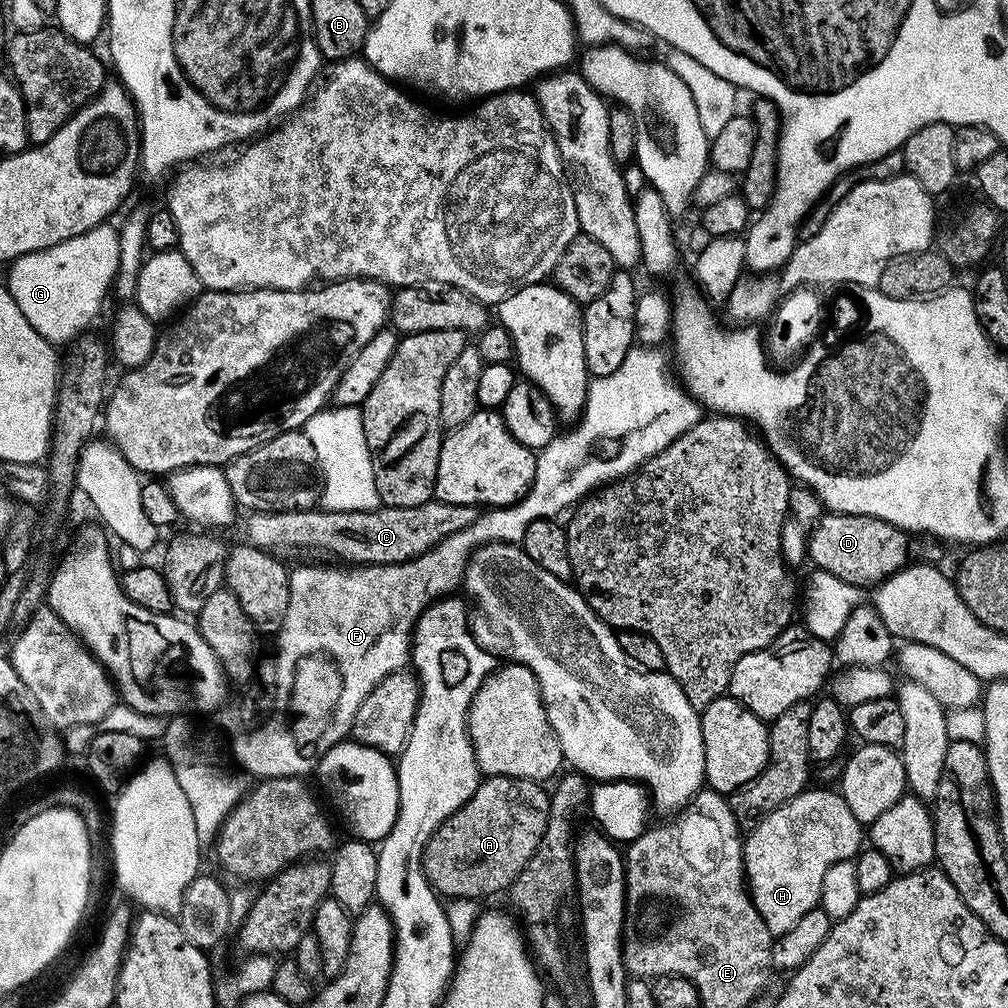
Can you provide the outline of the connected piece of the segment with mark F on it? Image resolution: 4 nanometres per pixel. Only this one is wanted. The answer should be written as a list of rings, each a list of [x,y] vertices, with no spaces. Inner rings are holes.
[[[633,346],[626,354],[622,366],[618,366],[618,370],[614,370],[614,374],[606,374],[605,376],[597,376],[589,383],[588,397],[586,398],[586,406],[584,412],[580,415],[579,420],[575,421],[573,432],[557,435],[555,440],[551,440],[545,448],[539,449],[536,457],[536,481],[530,486],[530,490],[516,504],[508,504],[504,508],[488,508],[481,511],[478,519],[470,526],[466,526],[466,530],[458,530],[458,534],[450,534],[450,538],[442,538],[442,542],[438,546],[434,546],[426,554],[420,555],[416,559],[407,560],[404,563],[396,564],[376,564],[363,565],[355,568],[341,568],[342,570],[332,570],[330,568],[322,568],[320,566],[300,566],[292,568],[289,571],[288,581],[290,582],[290,603],[286,608],[286,616],[283,624],[276,633],[276,653],[274,659],[276,662],[276,702],[272,711],[272,715],[268,717],[261,725],[245,731],[244,735],[237,738],[234,744],[235,760],[248,772],[259,779],[268,779],[270,777],[303,777],[304,773],[312,771],[319,765],[321,757],[324,756],[326,750],[332,749],[336,744],[340,743],[350,733],[356,712],[360,708],[360,704],[364,702],[364,698],[372,692],[378,683],[388,675],[403,671],[411,661],[411,642],[412,632],[416,626],[417,618],[421,616],[429,605],[433,604],[439,598],[447,597],[455,588],[459,589],[464,583],[464,572],[468,568],[468,559],[479,550],[484,544],[520,544],[526,534],[526,526],[530,526],[530,522],[538,522],[549,518],[559,517],[563,508],[571,509],[580,503],[585,496],[589,495],[593,490],[599,489],[605,482],[615,482],[633,472],[646,463],[651,456],[656,456],[662,450],[666,450],[666,446],[670,446],[670,442],[677,440],[683,432],[688,432],[690,426],[694,426],[702,419],[702,408],[697,401],[688,395],[687,391],[675,379],[674,381],[668,377],[668,372],[651,356],[649,349],[644,346]]]

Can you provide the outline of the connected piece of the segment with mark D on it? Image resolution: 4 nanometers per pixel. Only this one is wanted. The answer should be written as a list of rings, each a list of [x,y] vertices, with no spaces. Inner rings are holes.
[[[840,512],[825,514],[808,536],[808,560],[819,571],[834,574],[847,584],[879,585],[909,563],[909,533],[873,516],[844,516]]]

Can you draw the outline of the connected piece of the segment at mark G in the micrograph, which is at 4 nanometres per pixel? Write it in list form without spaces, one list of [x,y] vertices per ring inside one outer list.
[[[105,222],[89,232],[78,234],[58,246],[50,246],[41,252],[27,252],[11,261],[7,269],[8,293],[18,302],[18,310],[26,314],[26,322],[53,342],[75,341],[83,329],[100,312],[104,295],[109,295],[120,270],[118,254],[119,231]]]

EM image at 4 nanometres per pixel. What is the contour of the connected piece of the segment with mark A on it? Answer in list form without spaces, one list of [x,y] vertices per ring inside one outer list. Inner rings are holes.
[[[484,776],[476,793],[450,818],[438,826],[428,845],[424,848],[424,876],[433,890],[441,897],[469,896],[476,900],[479,896],[496,896],[499,892],[507,893],[512,883],[522,874],[530,858],[546,834],[546,822],[550,814],[550,792],[541,781],[527,780],[517,776]]]

